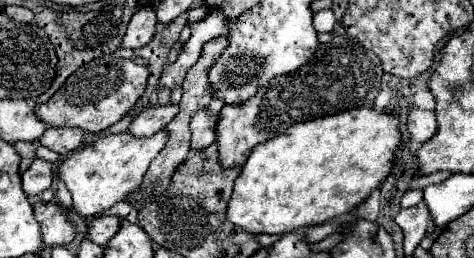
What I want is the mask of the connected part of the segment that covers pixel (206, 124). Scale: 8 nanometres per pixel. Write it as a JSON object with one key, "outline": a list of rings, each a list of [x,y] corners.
{"outline":[[[201,110],[191,118],[191,152],[201,152],[215,142],[213,128],[217,124],[217,118],[219,116],[211,118],[207,110]]]}

